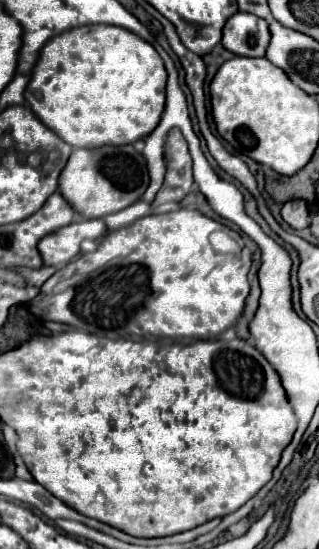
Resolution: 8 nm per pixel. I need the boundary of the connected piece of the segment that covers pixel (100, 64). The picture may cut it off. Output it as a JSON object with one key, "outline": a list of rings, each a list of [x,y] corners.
{"outline":[[[88,25],[66,31],[44,45],[24,97],[38,119],[68,145],[96,149],[100,145],[130,145],[148,137],[160,123],[160,113],[164,113],[164,81],[164,63],[150,43],[128,29]]]}

